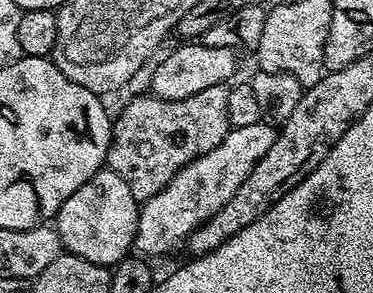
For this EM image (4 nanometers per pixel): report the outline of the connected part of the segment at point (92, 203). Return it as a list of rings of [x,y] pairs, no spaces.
[[[105,167],[62,203],[54,218],[54,228],[67,252],[90,259],[90,263],[111,267],[133,252],[139,218],[140,205],[126,179]]]

